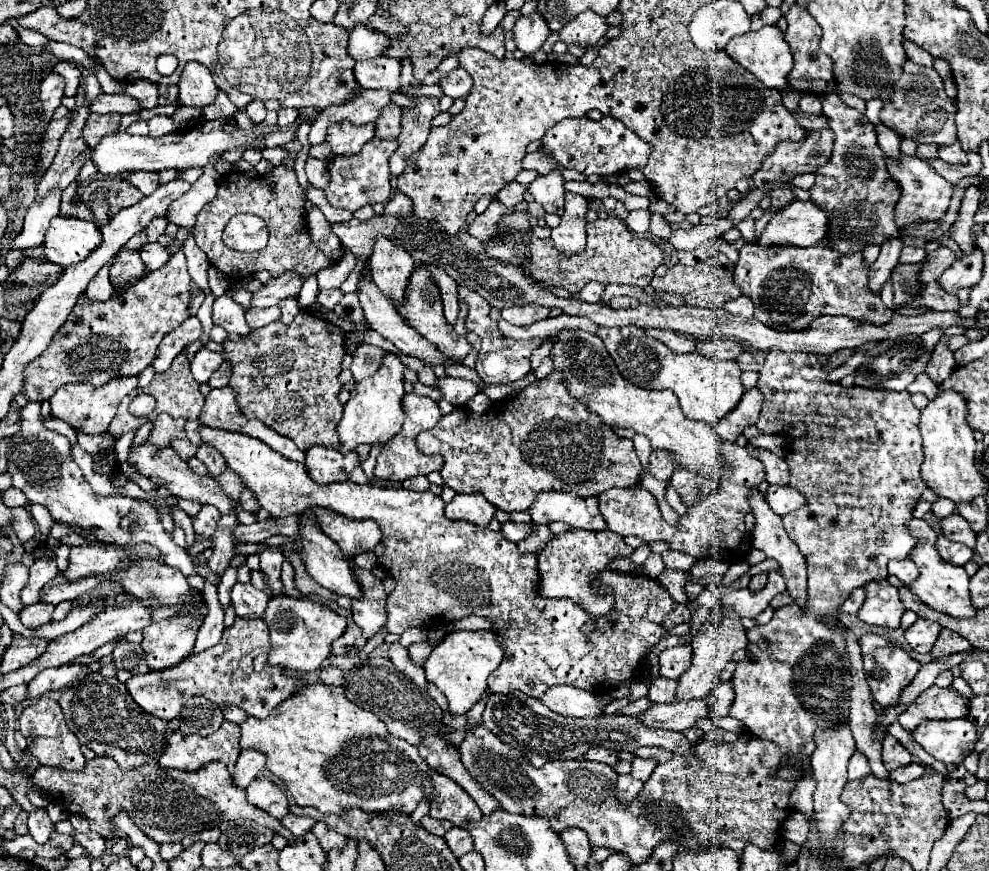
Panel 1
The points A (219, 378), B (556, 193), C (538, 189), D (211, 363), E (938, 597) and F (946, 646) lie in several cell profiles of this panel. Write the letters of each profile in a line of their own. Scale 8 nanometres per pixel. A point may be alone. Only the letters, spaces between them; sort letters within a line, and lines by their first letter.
A
B C
D
E
F

